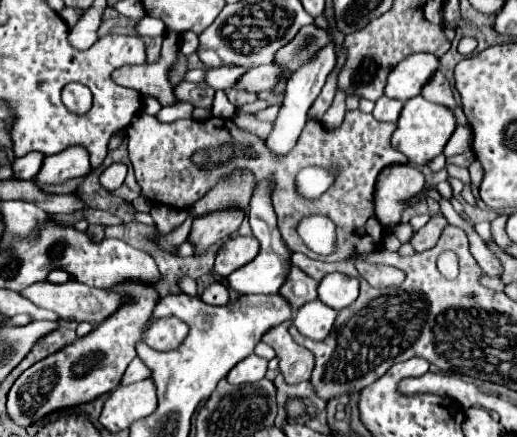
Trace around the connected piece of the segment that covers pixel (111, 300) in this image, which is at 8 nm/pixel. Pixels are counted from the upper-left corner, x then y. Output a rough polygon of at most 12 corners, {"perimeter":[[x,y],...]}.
{"perimeter":[[39,281],[19,295],[67,321],[107,319],[123,295]]}

